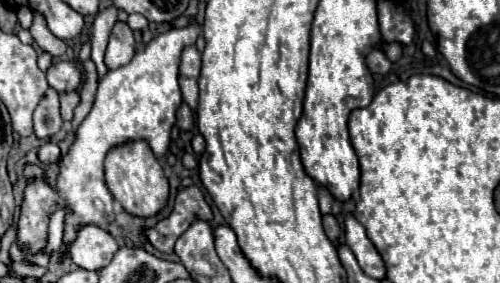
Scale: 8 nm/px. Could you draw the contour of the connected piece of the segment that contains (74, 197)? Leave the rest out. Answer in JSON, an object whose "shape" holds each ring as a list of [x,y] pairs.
{"shape":[[[192,23],[184,29],[172,29],[168,33],[162,33],[154,37],[144,51],[136,53],[128,65],[108,71],[100,79],[92,111],[76,129],[76,137],[70,143],[68,153],[58,159],[56,187],[50,187],[42,167],[38,165],[24,167],[26,189],[24,189],[20,219],[16,223],[20,251],[24,251],[26,255],[36,255],[46,249],[50,215],[60,207],[66,209],[62,243],[72,243],[76,239],[78,229],[86,223],[98,223],[98,221],[104,225],[114,223],[114,199],[106,187],[104,171],[102,171],[104,157],[110,149],[140,139],[148,141],[156,157],[162,157],[168,151],[174,115],[178,105],[182,103],[182,93],[178,87],[180,53],[184,47],[194,45],[198,35],[200,35],[198,23]]]}

